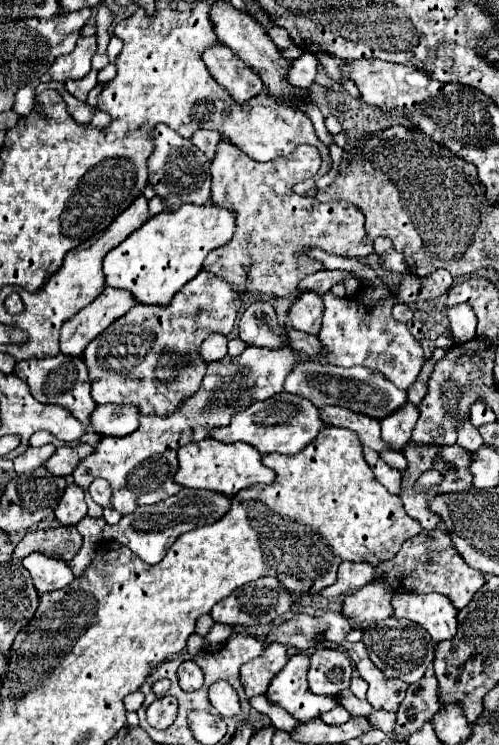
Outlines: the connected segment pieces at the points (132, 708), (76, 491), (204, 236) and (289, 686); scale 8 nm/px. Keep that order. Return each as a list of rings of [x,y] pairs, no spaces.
[[[137,690],[137,692],[133,692],[133,694],[129,694],[129,696],[125,698],[125,708],[127,708],[129,712],[137,712],[137,710],[143,706],[143,700],[145,700],[145,696]]]
[[[75,484],[67,486],[55,510],[55,518],[61,522],[61,526],[77,526],[85,518],[85,514],[87,514],[87,504],[81,488],[77,488]]]
[[[183,204],[177,212],[161,212],[105,256],[105,286],[131,292],[139,304],[167,306],[173,296],[201,272],[205,256],[229,244],[233,232],[233,212],[217,208],[215,204]]]
[[[291,656],[285,668],[271,680],[267,690],[267,700],[281,706],[299,722],[309,722],[319,718],[323,712],[335,708],[337,700],[331,696],[315,696],[307,686],[307,666],[309,656]]]

